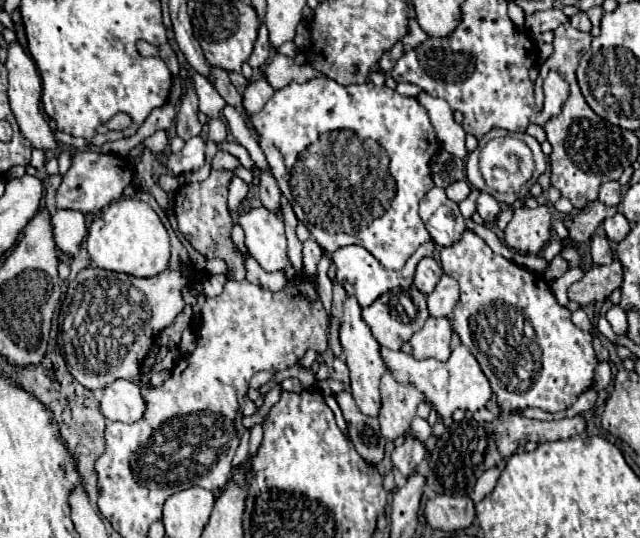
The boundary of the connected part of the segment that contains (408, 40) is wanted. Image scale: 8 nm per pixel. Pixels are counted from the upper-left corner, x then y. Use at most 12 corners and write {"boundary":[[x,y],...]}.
{"boundary":[[416,19],[408,21],[408,33],[402,37],[406,47],[422,45],[428,35]]}

